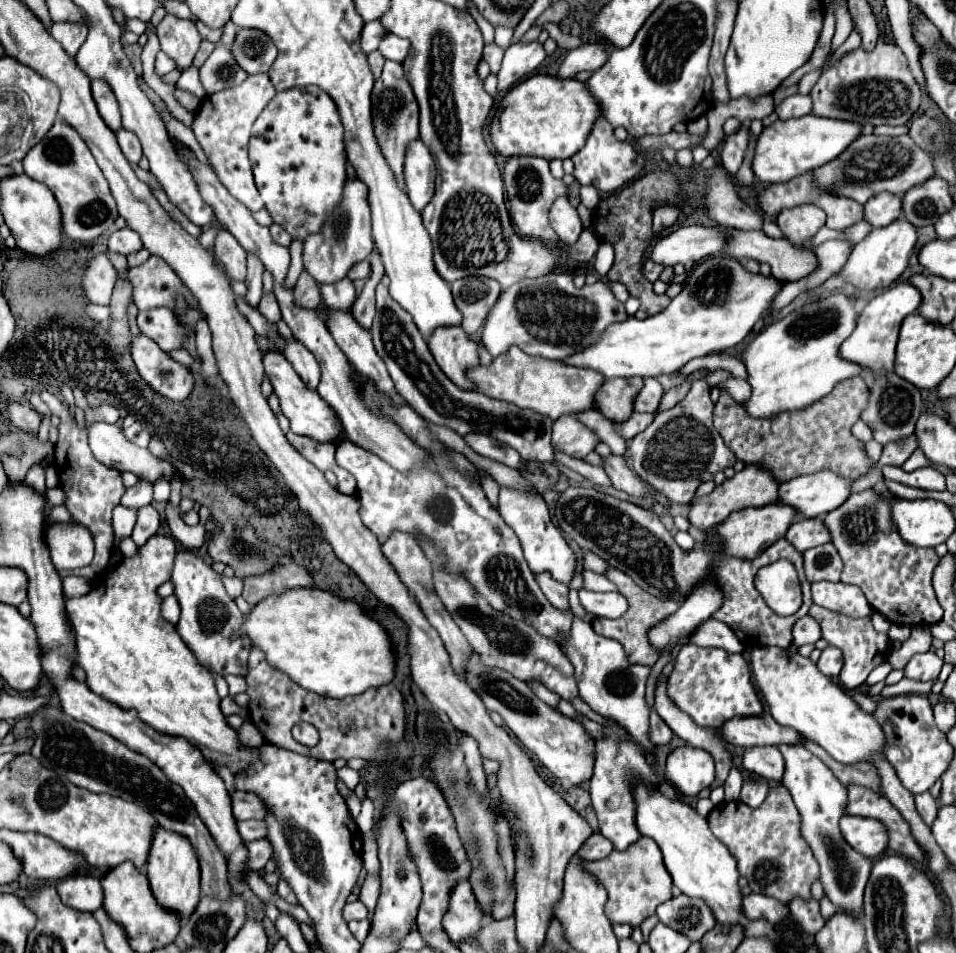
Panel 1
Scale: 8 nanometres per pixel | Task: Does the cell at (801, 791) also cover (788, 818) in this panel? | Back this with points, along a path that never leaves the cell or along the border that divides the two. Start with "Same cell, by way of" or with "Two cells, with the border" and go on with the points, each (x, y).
Two cells, with the border (781, 785), (784, 785), (790, 791), (794, 804), (800, 813), (800, 832), (802, 838), (810, 845), (814, 858), (818, 861), (819, 881)

